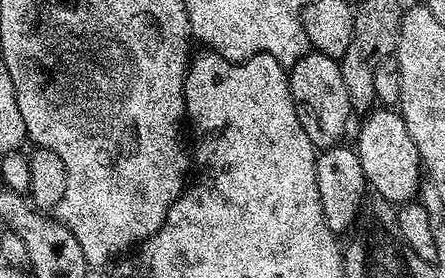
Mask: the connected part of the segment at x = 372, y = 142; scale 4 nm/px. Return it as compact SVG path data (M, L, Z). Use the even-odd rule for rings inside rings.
M375 107L361 121L356 148L360 163L364 167L367 186L386 201L413 202L419 196L418 184L424 181L424 170L422 157L416 151L412 135L408 135L408 127L401 112L390 107Z

